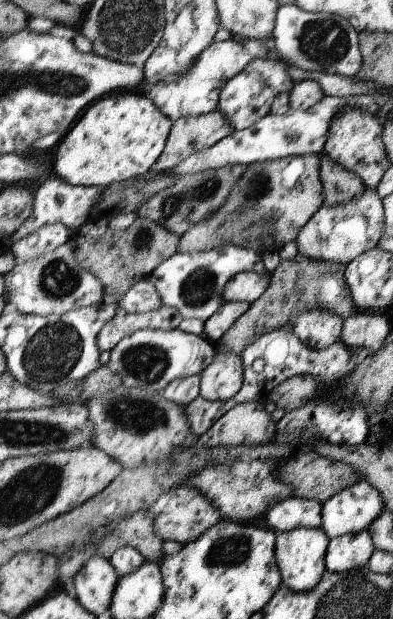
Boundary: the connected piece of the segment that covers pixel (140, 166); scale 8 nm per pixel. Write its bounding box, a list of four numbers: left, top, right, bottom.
[52,91,172,188]

